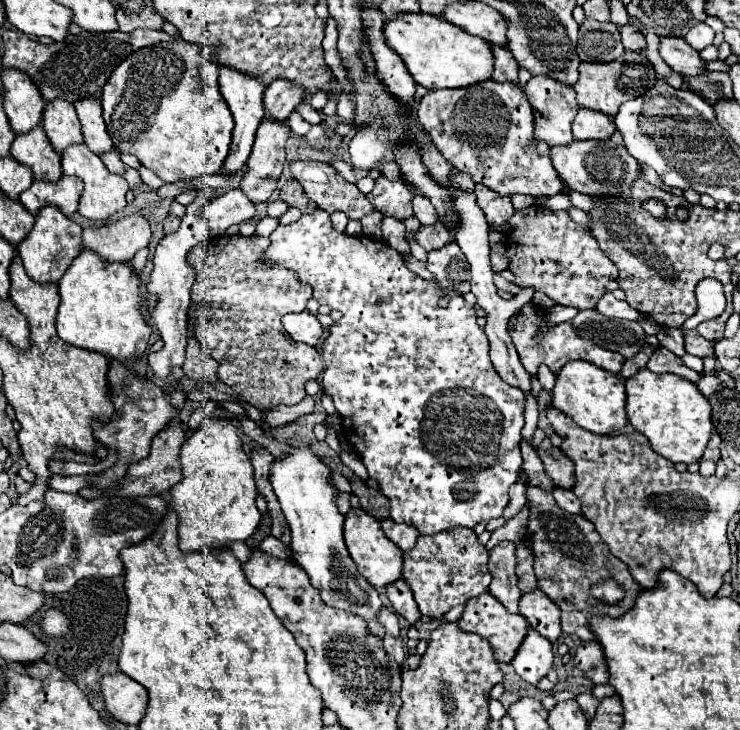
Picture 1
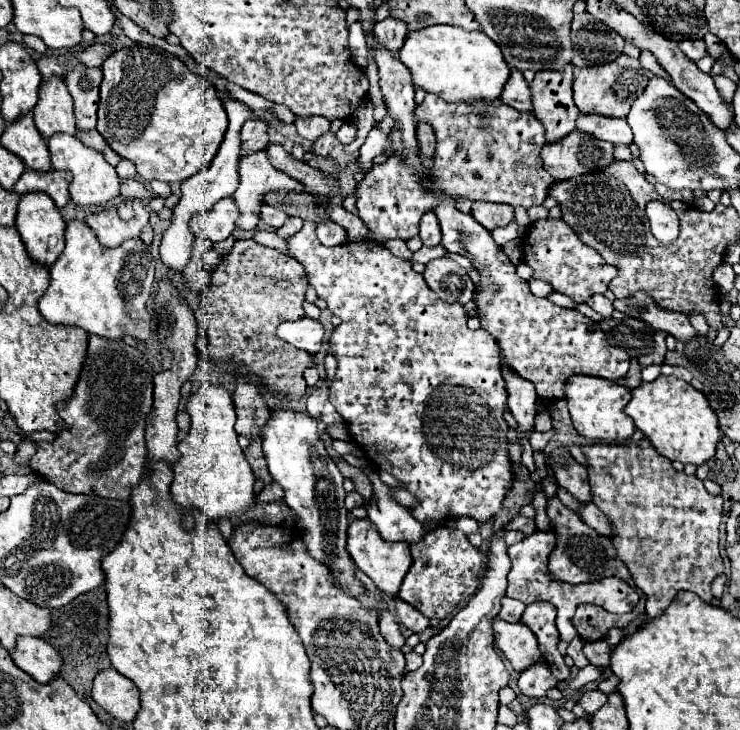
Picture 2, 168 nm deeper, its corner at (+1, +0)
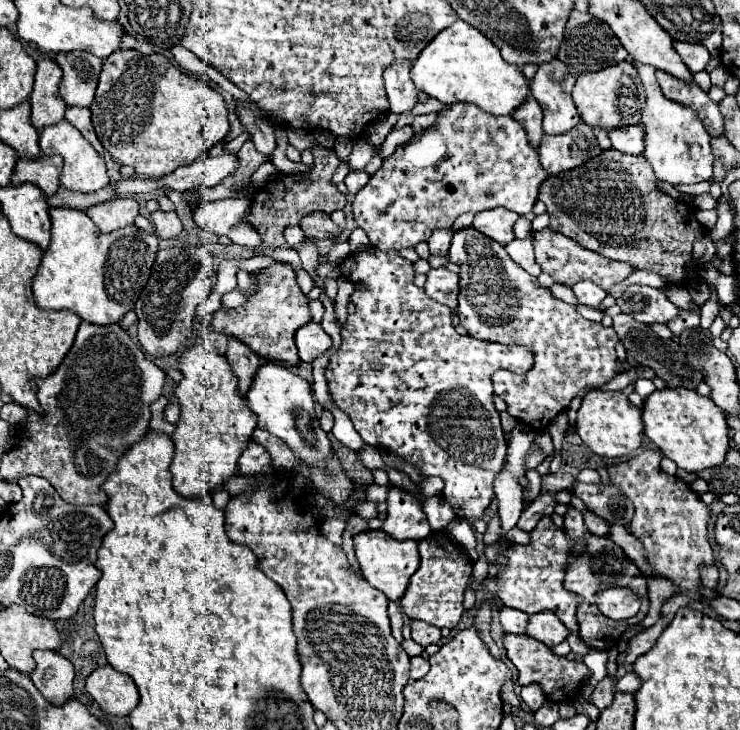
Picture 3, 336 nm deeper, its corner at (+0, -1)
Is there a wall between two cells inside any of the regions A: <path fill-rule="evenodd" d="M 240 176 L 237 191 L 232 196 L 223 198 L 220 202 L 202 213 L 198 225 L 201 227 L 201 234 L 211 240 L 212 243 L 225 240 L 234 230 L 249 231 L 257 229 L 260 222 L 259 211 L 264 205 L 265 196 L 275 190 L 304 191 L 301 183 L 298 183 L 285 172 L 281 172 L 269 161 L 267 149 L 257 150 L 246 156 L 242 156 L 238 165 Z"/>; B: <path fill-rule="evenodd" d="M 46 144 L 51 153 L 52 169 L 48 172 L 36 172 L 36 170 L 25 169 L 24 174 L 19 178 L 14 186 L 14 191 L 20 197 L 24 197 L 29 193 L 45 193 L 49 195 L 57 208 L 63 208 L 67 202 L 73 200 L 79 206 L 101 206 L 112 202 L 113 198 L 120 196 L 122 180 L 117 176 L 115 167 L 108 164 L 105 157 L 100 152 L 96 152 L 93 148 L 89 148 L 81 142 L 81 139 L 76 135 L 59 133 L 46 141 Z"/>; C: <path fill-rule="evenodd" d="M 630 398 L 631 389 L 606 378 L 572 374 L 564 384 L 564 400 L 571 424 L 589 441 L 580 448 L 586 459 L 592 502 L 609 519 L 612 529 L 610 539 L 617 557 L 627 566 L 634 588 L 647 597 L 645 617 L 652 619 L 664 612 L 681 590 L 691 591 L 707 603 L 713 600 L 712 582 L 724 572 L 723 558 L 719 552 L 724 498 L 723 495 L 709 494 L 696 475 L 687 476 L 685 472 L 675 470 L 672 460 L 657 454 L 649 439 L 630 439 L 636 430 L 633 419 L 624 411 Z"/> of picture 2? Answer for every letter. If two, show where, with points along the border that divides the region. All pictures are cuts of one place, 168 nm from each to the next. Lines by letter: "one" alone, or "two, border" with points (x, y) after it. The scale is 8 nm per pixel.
A: two, border (231, 197), (236, 202), (239, 212), (235, 222), (236, 229)
B: two, border (52, 169), (66, 170), (69, 173), (70, 184), (68, 186), (68, 194), (71, 199)
C: two, border (629, 439), (627, 438), (620, 442), (589, 442)

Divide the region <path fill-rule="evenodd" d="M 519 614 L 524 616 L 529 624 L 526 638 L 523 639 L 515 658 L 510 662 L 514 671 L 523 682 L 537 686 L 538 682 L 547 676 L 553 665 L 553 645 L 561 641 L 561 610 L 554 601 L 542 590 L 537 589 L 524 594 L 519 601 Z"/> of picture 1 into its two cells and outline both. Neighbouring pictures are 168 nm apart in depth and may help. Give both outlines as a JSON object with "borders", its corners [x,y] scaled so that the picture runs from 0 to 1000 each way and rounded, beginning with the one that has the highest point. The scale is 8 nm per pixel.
{"borders":[[[[732,808],[708,814],[701,823],[701,841],[714,851],[715,860],[726,863],[745,882],[758,878],[758,836]]],[[[715,860],[689,910],[707,934],[724,941],[743,921],[749,900],[747,882],[726,863]]]]}

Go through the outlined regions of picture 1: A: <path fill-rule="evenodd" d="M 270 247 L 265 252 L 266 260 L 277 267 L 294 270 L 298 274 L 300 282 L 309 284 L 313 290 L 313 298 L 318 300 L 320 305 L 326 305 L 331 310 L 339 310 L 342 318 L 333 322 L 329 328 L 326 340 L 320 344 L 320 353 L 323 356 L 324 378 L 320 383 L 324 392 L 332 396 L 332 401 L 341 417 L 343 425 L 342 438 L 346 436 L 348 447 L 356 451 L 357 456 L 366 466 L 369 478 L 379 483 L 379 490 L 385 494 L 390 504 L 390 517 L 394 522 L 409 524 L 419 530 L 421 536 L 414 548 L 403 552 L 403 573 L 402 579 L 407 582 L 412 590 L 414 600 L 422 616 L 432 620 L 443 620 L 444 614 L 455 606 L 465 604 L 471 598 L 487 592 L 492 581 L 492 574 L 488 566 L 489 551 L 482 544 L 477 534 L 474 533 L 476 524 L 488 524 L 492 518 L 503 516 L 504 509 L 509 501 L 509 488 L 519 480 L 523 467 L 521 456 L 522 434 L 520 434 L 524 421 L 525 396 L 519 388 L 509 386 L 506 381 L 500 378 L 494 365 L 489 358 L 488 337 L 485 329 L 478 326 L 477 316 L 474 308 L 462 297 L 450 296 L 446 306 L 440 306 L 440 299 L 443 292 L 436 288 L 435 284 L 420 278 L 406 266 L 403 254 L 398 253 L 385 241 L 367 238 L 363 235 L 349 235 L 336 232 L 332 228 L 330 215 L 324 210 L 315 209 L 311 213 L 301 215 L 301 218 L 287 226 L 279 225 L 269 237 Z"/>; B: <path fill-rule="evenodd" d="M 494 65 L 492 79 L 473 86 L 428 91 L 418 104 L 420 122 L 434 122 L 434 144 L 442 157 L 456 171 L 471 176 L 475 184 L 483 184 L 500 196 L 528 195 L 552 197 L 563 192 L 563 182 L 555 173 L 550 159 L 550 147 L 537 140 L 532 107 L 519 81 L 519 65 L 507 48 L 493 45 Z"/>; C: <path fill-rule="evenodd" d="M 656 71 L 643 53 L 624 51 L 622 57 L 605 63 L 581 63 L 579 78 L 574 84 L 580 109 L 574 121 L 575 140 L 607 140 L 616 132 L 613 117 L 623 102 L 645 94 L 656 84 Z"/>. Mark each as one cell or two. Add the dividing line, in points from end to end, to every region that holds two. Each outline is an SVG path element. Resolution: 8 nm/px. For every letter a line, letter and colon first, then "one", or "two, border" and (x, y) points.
A: two, border (472, 529), (465, 526), (455, 526), (436, 533), (421, 535)
B: two, border (490, 79), (499, 82), (510, 81), (520, 87)
C: two, border (580, 108), (596, 109), (611, 118)

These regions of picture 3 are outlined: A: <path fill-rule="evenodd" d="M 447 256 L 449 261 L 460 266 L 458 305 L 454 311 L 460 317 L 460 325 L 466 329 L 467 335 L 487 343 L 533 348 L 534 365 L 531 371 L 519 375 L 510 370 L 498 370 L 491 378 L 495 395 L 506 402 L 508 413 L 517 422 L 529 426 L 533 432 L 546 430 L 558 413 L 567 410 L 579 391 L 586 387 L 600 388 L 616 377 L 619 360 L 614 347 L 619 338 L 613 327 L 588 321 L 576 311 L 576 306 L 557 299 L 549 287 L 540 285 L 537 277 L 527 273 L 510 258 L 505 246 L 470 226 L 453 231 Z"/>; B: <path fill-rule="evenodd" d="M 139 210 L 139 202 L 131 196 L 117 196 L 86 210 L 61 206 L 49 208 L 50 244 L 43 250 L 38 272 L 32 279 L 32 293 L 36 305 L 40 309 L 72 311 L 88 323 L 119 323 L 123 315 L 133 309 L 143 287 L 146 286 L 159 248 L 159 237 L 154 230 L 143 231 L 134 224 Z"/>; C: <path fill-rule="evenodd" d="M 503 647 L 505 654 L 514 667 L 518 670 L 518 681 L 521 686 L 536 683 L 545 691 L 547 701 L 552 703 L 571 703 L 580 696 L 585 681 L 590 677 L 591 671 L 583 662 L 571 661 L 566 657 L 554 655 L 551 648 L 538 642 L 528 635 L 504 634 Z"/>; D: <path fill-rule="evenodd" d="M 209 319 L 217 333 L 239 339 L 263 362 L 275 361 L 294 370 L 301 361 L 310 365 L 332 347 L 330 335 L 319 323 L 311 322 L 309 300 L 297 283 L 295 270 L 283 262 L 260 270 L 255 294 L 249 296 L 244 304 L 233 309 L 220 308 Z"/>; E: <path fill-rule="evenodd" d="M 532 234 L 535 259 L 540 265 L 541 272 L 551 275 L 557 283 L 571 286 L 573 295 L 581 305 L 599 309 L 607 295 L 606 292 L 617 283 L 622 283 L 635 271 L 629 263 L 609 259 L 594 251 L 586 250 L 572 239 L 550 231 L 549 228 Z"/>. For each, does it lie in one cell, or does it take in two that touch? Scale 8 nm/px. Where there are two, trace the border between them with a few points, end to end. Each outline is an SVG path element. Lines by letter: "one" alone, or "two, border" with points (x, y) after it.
A: one
B: two, border (85, 210), (85, 214), (102, 232), (112, 232), (122, 226), (130, 223), (133, 224)
C: one
D: two, border (310, 322), (304, 324), (294, 334), (295, 347), (301, 360)
E: two, border (571, 286), (578, 279), (588, 279), (606, 291)

